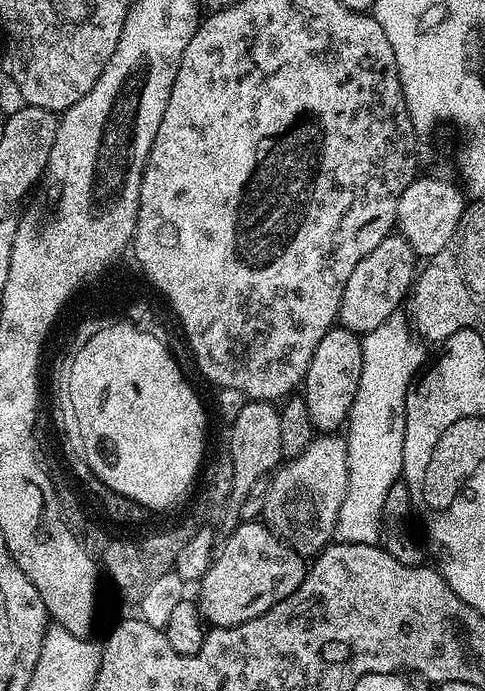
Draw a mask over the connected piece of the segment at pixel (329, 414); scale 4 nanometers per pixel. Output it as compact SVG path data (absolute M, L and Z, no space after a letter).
M333 326L322 338L322 342L318 342L314 358L310 358L310 366L302 381L302 395L306 402L306 410L310 410L310 422L317 433L332 434L345 427L360 385L360 342L361 337L357 333Z

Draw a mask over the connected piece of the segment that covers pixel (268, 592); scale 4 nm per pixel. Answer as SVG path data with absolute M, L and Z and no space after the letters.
M241 522L232 532L227 533L226 539L228 541L219 545L214 559L198 581L198 603L200 614L209 625L217 628L236 628L242 622L250 622L266 614L266 610L274 607L279 600L285 600L287 596L294 594L294 590L298 590L298 586L304 581L306 564L300 553L281 540L264 522Z

